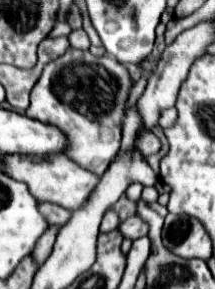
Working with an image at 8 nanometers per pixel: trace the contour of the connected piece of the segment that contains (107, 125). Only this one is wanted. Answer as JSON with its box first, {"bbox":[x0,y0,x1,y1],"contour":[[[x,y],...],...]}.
{"bbox":[25,47,133,175],"contour":[[[69,47],[65,55],[45,65],[25,115],[61,129],[67,141],[65,155],[91,173],[103,175],[121,147],[121,125],[131,87],[133,79],[127,67],[115,57],[93,57],[89,51]]]}

